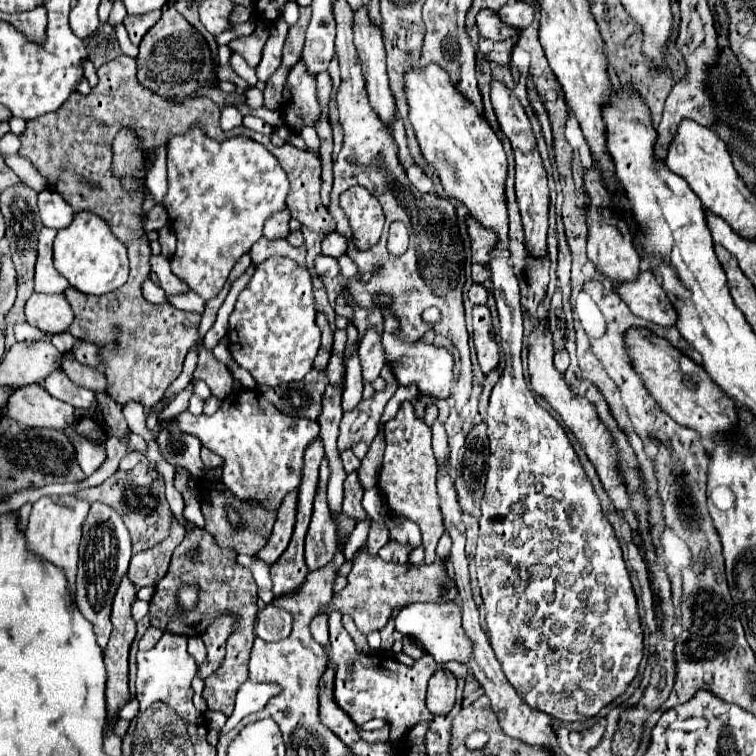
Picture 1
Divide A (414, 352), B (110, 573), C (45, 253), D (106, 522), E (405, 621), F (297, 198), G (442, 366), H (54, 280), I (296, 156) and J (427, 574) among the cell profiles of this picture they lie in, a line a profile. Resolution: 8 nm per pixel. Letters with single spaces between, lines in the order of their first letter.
A G
B D
C H
E
F I
J

